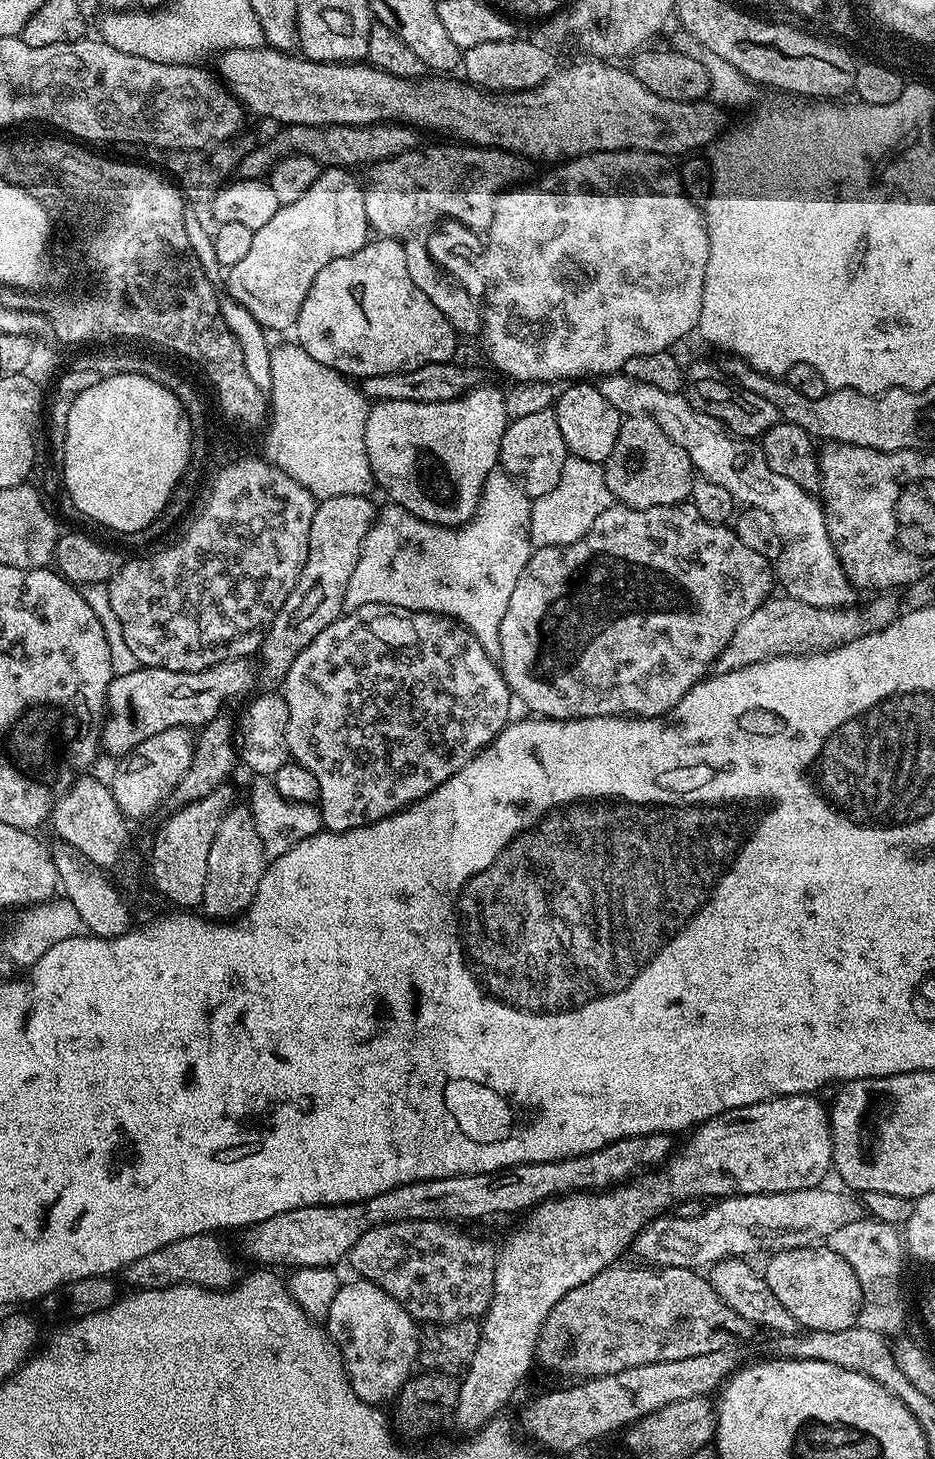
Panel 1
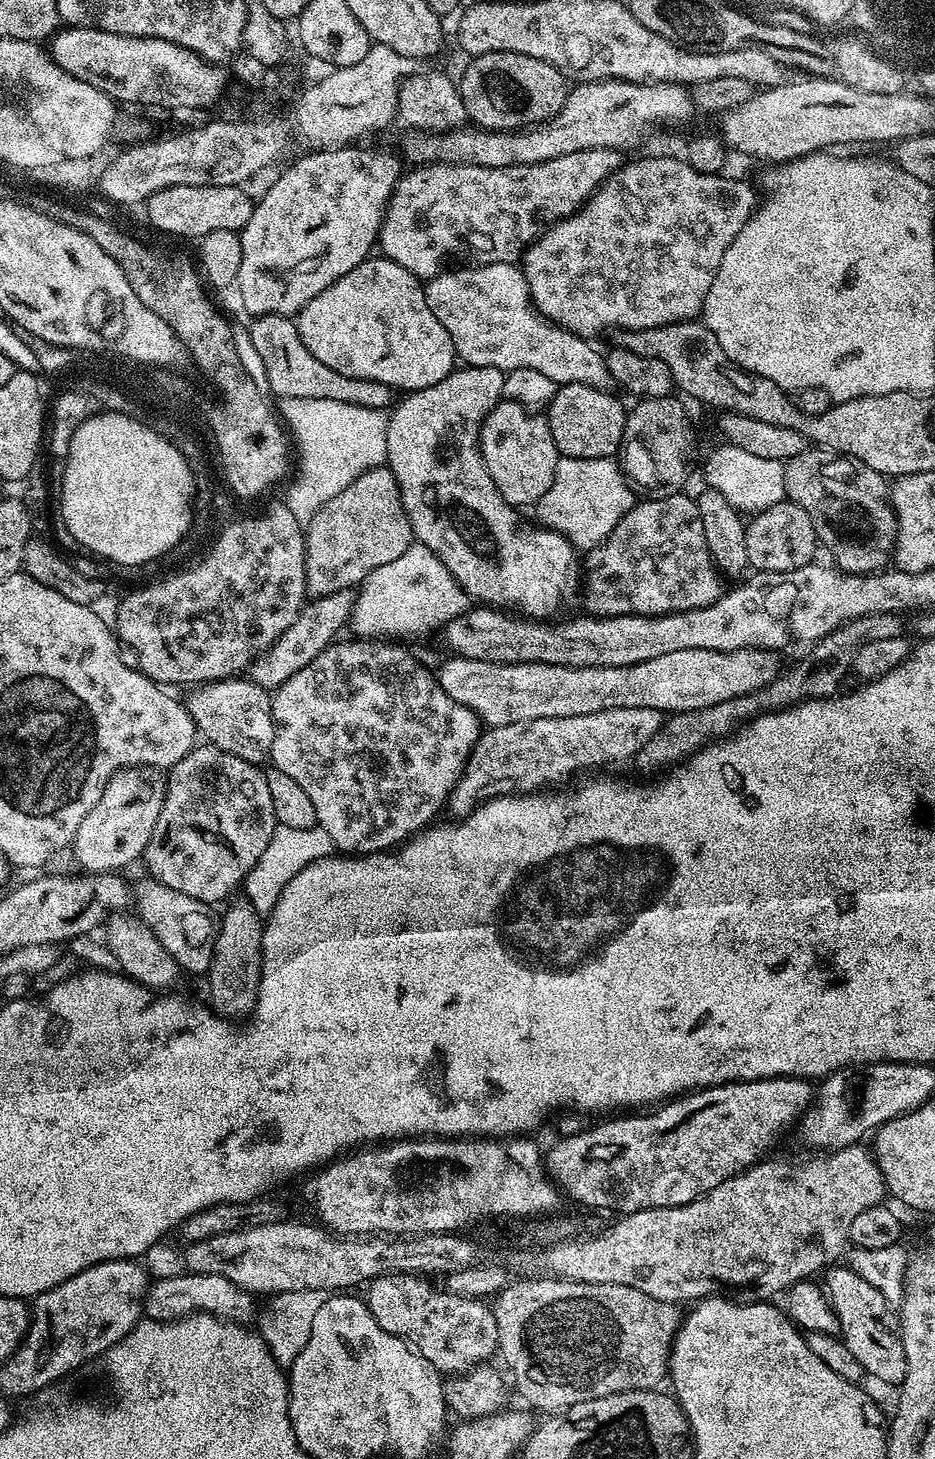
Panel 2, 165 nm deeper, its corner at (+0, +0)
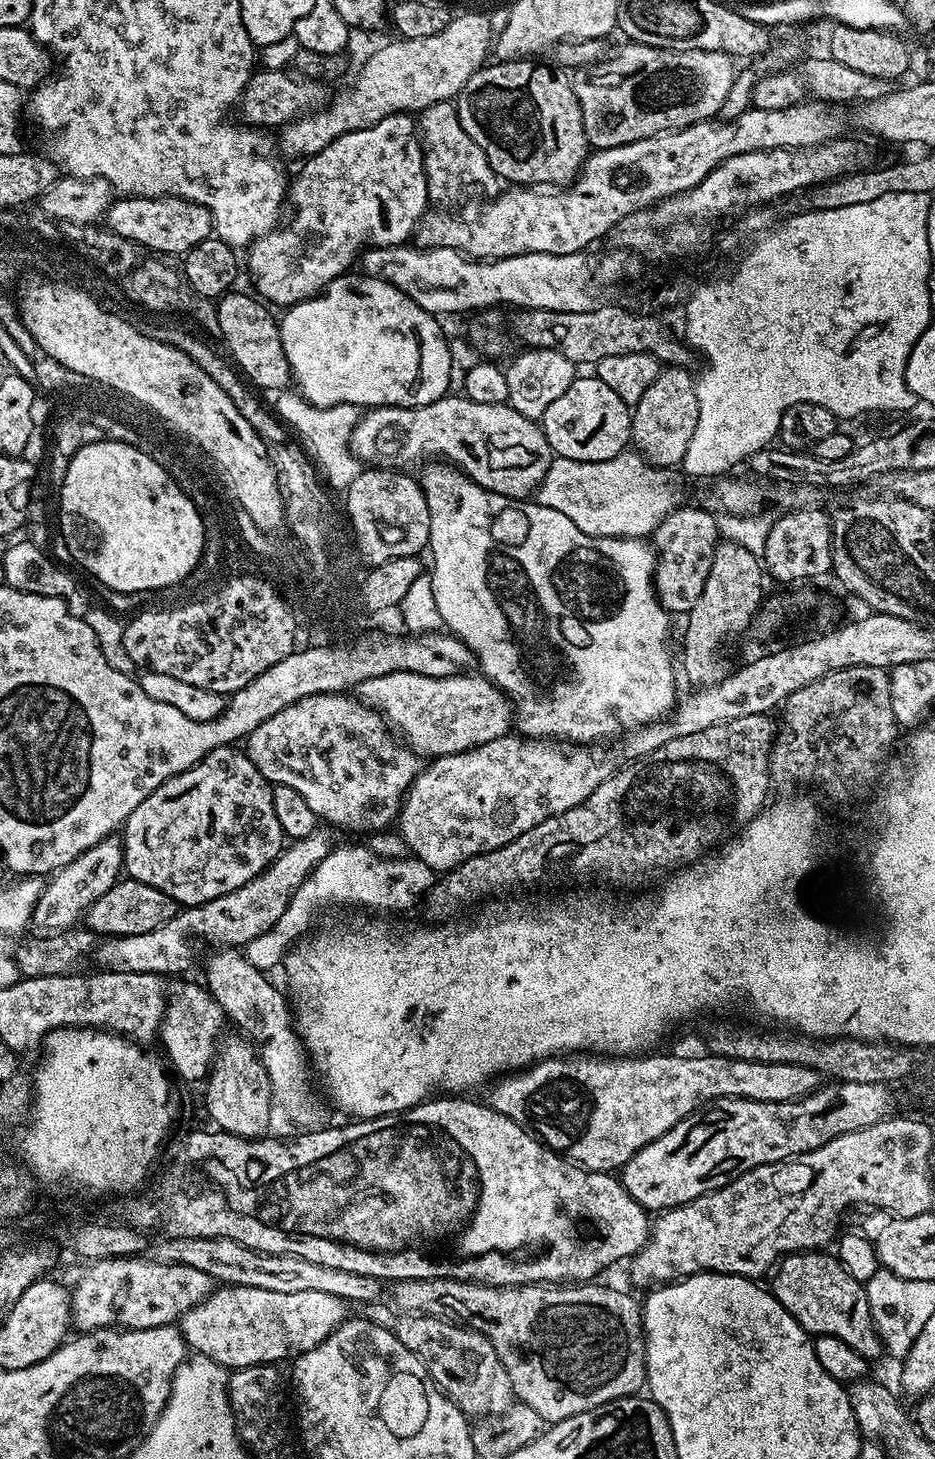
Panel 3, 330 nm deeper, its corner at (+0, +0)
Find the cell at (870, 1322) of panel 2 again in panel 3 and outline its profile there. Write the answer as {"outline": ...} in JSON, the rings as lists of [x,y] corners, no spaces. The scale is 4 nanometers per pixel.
{"outline":[[[824,1250],[793,1252],[775,1265],[771,1280],[772,1295],[782,1302],[784,1309],[803,1326],[805,1332],[813,1337],[838,1338],[869,1362],[882,1356],[880,1336],[870,1314],[868,1289],[861,1281],[850,1278],[835,1255]]]}

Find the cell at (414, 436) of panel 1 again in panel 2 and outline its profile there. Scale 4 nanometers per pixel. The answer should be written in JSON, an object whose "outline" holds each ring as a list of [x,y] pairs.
{"outline":[[[471,366],[457,367],[442,382],[438,382],[429,388],[423,388],[417,392],[409,392],[403,397],[404,401],[397,403],[391,409],[388,416],[388,429],[386,430],[386,454],[388,459],[386,466],[394,474],[396,485],[402,498],[402,506],[410,518],[413,537],[419,543],[427,545],[431,552],[438,557],[450,570],[450,574],[460,583],[460,588],[473,601],[483,602],[488,606],[499,606],[504,610],[516,610],[521,604],[525,608],[527,615],[532,618],[548,618],[552,611],[560,604],[563,596],[568,596],[572,592],[572,583],[578,580],[578,560],[576,564],[577,549],[573,548],[572,543],[557,532],[551,531],[543,526],[537,526],[535,523],[527,524],[520,520],[520,516],[513,505],[500,497],[500,491],[494,486],[494,478],[486,470],[484,460],[480,457],[480,427],[484,425],[484,419],[494,410],[494,406],[499,404],[504,395],[505,373],[498,371],[497,368],[474,368]]]}

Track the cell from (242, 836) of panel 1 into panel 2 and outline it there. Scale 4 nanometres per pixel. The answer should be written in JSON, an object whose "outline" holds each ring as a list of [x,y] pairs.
{"outline":[[[231,904],[227,905],[229,908],[225,910],[224,917],[221,915],[218,920],[214,958],[207,970],[206,980],[208,992],[212,995],[212,1011],[229,1022],[240,1022],[251,1017],[260,994],[264,965],[264,924],[261,913],[255,912],[251,904]]]}

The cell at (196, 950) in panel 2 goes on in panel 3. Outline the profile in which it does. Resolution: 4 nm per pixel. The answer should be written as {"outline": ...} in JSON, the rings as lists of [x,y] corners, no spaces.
{"outline":[[[217,947],[206,964],[204,984],[218,1002],[225,1019],[234,1022],[254,1044],[270,1078],[273,1101],[302,1130],[315,1130],[325,1123],[327,1105],[316,1102],[307,1053],[296,1033],[294,1016],[287,995],[268,981],[269,977],[245,959],[239,947]]]}

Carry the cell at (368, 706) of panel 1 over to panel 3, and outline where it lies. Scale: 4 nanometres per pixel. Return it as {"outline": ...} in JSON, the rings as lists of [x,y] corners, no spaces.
{"outline":[[[323,692],[302,698],[286,706],[286,710],[278,710],[274,718],[266,718],[258,730],[246,737],[246,751],[269,784],[298,790],[310,810],[314,810],[317,821],[324,823],[325,820],[336,828],[349,828],[352,832],[372,832],[397,819],[401,801],[422,769],[421,757],[391,734],[384,716],[365,706],[355,695]]]}

